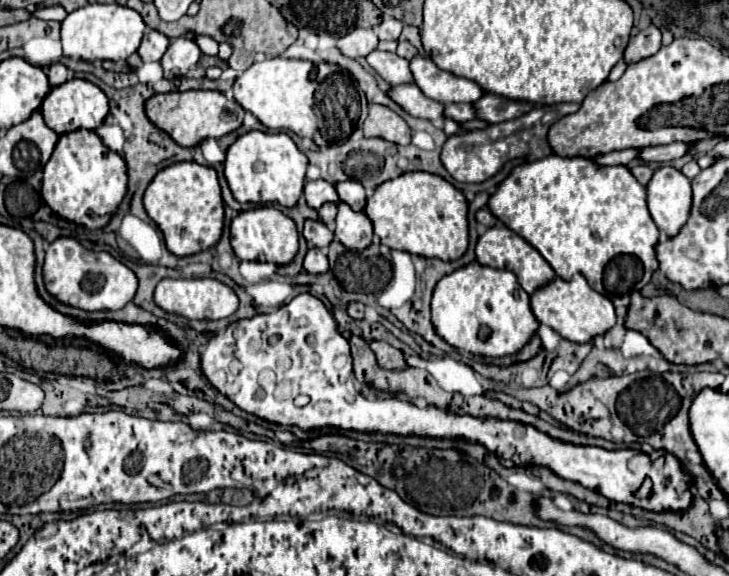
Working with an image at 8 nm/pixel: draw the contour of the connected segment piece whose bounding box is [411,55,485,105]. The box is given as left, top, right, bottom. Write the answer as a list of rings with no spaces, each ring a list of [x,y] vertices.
[[[417,55],[415,59],[411,59],[411,73],[415,77],[415,83],[427,97],[445,105],[475,103],[475,99],[481,99],[485,95],[485,91],[475,81],[439,69],[429,57]]]

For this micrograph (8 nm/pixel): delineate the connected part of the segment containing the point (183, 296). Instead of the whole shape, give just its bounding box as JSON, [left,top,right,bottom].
[155,279,239,319]

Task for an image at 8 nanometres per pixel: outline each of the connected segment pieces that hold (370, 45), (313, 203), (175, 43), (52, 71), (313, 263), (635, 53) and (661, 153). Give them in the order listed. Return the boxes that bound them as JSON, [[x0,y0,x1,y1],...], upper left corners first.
[[337,29,377,59],[305,179,339,209],[161,37,201,79],[47,63,67,87],[303,247,329,273],[623,27,661,65],[641,143,695,163]]

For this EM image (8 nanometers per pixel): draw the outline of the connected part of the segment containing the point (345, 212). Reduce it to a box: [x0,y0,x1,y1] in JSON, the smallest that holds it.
[335,201,373,251]

